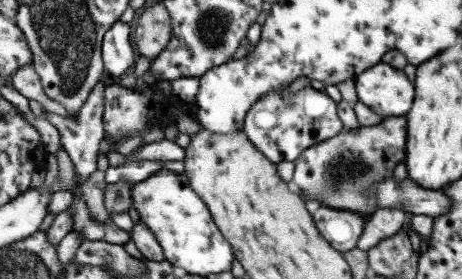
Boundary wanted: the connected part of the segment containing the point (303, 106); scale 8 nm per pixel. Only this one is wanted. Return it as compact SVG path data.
M290 85L282 86L280 93L268 92L246 112L243 131L252 144L272 163L293 162L315 143L322 142L343 129L336 113L337 103L324 90L306 86L298 92L290 91Z

